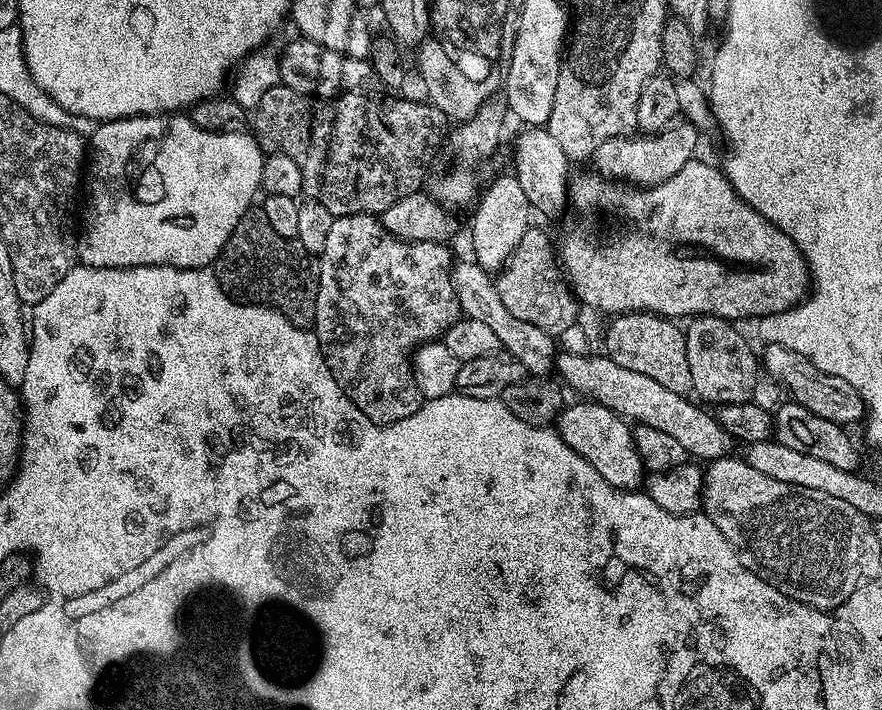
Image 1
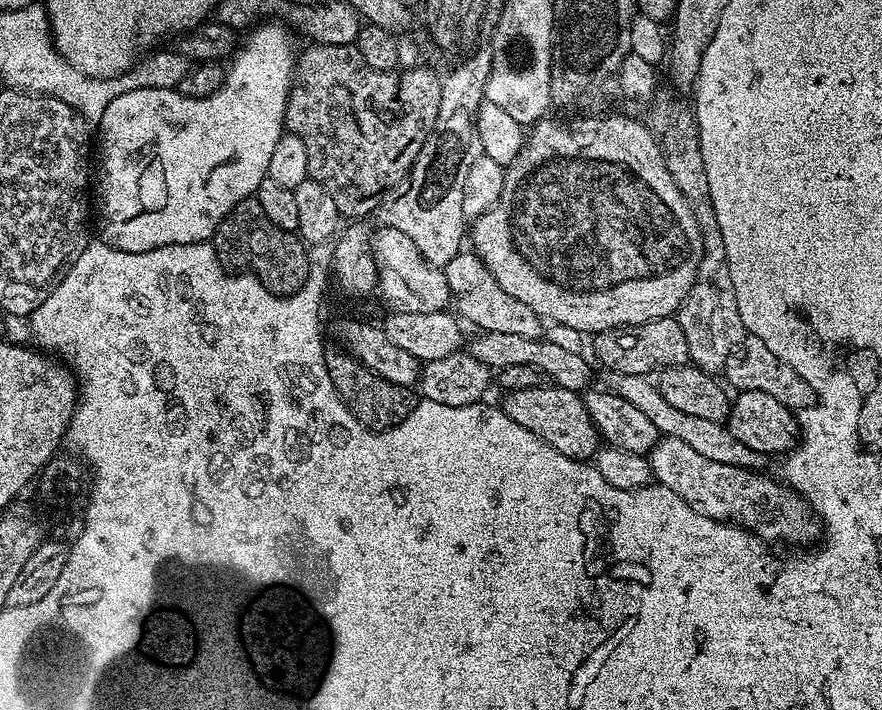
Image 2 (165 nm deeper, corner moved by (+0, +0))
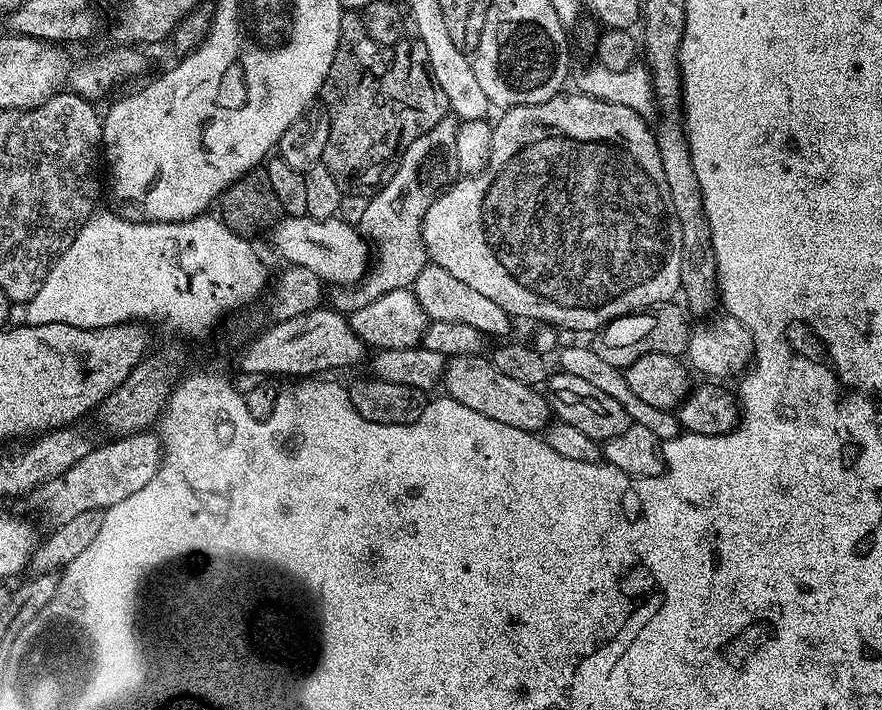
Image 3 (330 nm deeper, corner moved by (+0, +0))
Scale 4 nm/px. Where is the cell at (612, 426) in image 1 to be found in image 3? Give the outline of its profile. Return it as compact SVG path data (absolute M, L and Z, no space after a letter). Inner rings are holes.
M484 354L451 357L444 370L442 388L454 402L462 402L462 406L467 406L469 410L478 410L478 414L494 418L494 422L518 426L518 430L539 433L547 429L553 419L548 397L539 387L522 386L522 382L517 382L515 378L498 374L491 359Z

